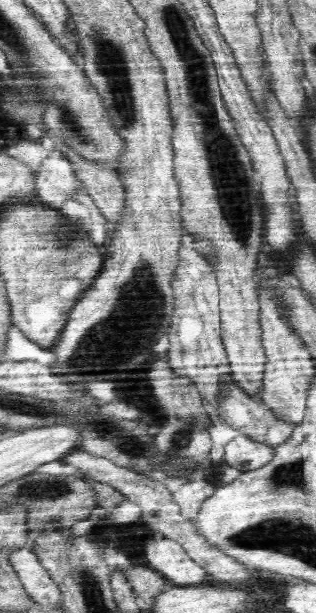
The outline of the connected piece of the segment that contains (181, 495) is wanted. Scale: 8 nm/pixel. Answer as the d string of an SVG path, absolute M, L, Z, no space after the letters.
M187 481L179 486L173 493L176 505L180 507L180 513L188 520L194 520L204 504L206 498L210 498L215 491L215 487L208 481Z

